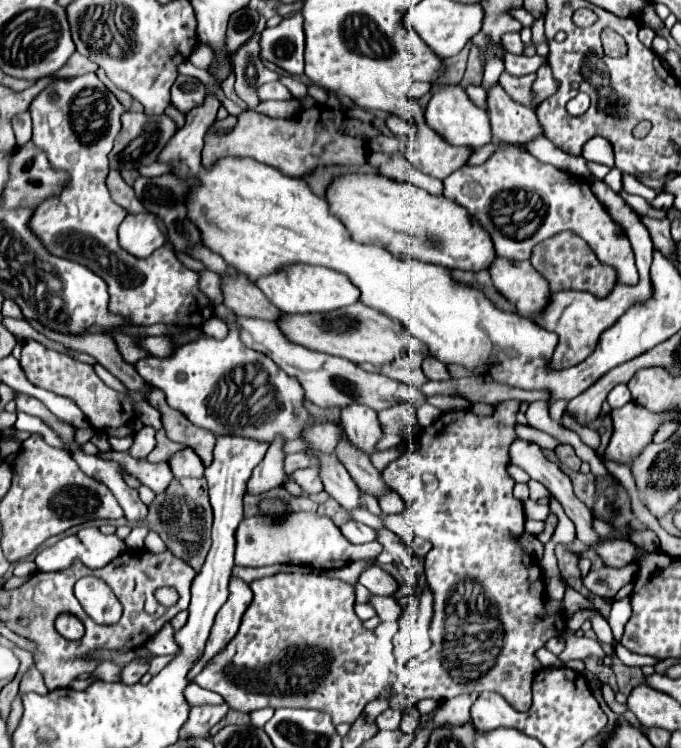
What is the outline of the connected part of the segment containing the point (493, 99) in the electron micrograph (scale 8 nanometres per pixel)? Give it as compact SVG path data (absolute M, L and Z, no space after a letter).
M494 84L486 94L492 138L500 142L528 142L540 136L536 112L524 104L510 100L500 84Z

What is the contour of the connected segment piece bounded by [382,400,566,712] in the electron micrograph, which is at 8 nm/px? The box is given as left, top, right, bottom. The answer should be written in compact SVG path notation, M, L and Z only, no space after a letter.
M504 400L504 402L498 402L494 404L494 412L492 416L478 416L474 414L472 410L462 410L462 412L446 412L440 416L440 420L424 430L418 438L418 446L416 448L408 448L400 458L396 458L394 462L390 462L386 466L386 470L382 472L382 480L386 482L388 488L396 490L404 504L406 504L406 510L404 510L404 518L406 518L406 524L414 530L416 536L424 536L426 540L432 542L432 550L426 554L426 578L428 578L428 590L434 598L434 616L430 620L430 650L426 650L424 654L420 656L412 656L404 670L406 670L406 680L408 682L408 688L406 688L406 696L392 696L390 700L390 708L394 710L408 710L412 706L416 706L420 700L424 698L434 698L436 702L442 702L442 700L450 700L458 694L466 694L466 692L484 692L484 690L494 690L494 692L500 692L516 710L520 712L526 712L530 708L530 702L532 702L532 692L530 692L530 686L532 686L532 680L534 680L534 674L540 670L540 662L536 660L536 650L540 650L550 638L558 638L564 634L566 630L566 622L564 622L564 612L546 612L544 608L544 574L538 566L538 560L528 554L522 544L518 542L518 538L522 536L524 532L524 506L522 502L518 502L512 494L512 488L514 488L514 480L508 476L508 464L510 464L510 456L508 456L508 448L510 444L516 440L516 412L520 408L522 402L518 400Z

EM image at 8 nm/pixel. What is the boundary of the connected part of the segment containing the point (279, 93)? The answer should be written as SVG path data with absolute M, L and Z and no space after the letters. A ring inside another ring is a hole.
M268 82L268 84L262 84L258 90L256 90L260 102L266 102L266 100L292 100L294 96L290 94L290 90L286 86L282 86L280 82Z

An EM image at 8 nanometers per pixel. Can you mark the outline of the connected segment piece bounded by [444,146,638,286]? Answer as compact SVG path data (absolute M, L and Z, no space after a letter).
M502 146L484 164L480 166L466 164L460 170L452 172L444 180L444 196L460 204L462 208L466 208L468 214L480 222L480 226L490 234L494 242L496 256L504 256L508 260L528 260L532 248L540 240L546 240L554 234L570 230L578 234L580 238L584 238L602 262L612 264L618 270L620 284L628 284L628 286L638 284L638 272L636 272L636 264L632 256L632 246L628 238L620 232L622 228L608 216L608 212L604 212L604 206L592 194L590 184L580 176L568 174L550 164L538 162L534 156L530 156L528 152L516 146Z

